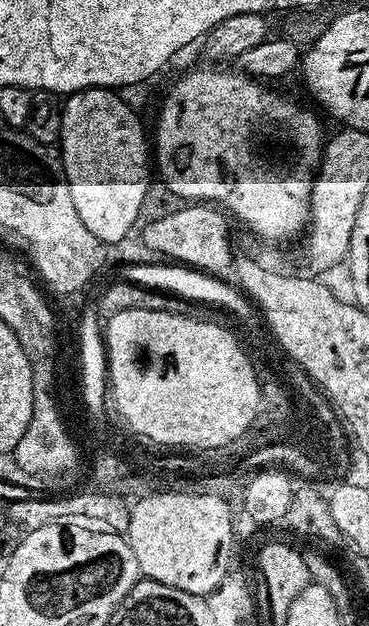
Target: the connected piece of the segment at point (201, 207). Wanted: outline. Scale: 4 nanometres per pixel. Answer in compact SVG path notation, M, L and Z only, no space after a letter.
M191 202L186 206L176 207L173 212L166 212L161 218L147 220L143 228L143 240L155 252L160 252L160 257L171 262L178 262L180 265L188 265L194 269L200 269L206 273L223 274L223 271L230 269L233 264L231 256L231 232L227 229L227 220L219 212L218 207L207 202Z

